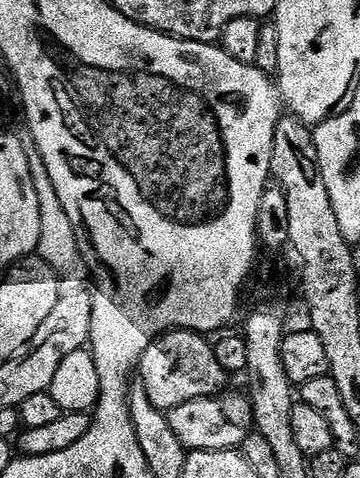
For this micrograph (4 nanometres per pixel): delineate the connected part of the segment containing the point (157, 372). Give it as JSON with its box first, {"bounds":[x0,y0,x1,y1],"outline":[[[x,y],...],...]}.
{"bounds":[138,329,230,411],"outline":[[[190,329],[166,333],[156,338],[142,355],[138,366],[139,384],[144,386],[146,395],[150,395],[150,403],[165,411],[190,399],[217,396],[227,386],[224,384],[230,377],[218,363],[215,353],[213,342],[207,336],[193,333]]]}

